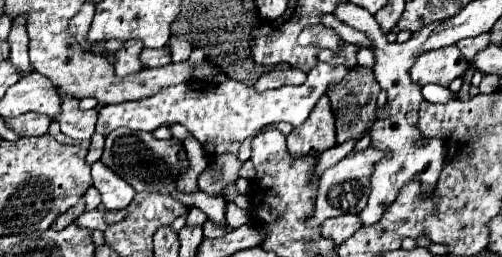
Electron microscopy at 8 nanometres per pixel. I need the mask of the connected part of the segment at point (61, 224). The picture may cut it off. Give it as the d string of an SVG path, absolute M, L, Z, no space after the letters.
M80 200L76 206L72 206L70 210L66 210L66 214L58 216L58 218L54 220L52 228L56 228L56 230L62 230L62 228L70 226L70 224L74 222L74 218L78 218L78 214L80 214L80 212L84 212L84 200Z

